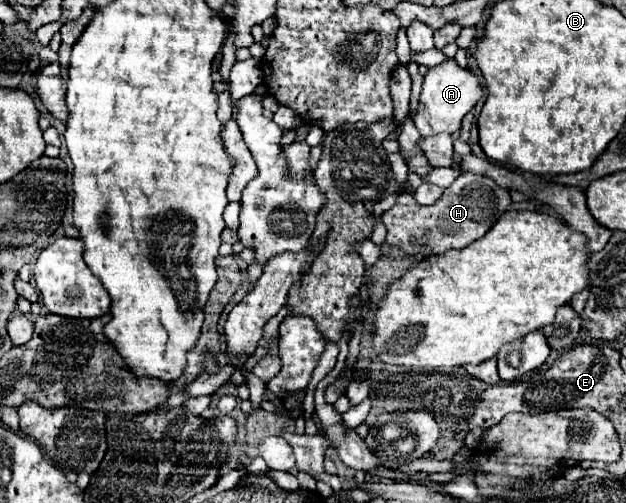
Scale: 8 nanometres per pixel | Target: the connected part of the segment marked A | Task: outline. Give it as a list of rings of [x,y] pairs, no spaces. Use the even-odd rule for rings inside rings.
[[[447,60],[427,72],[413,122],[423,138],[435,136],[441,132],[453,134],[461,128],[461,118],[469,110],[473,110],[473,106],[481,100],[481,96],[483,96],[483,88],[481,88],[479,80],[469,70],[459,68],[455,60]]]

